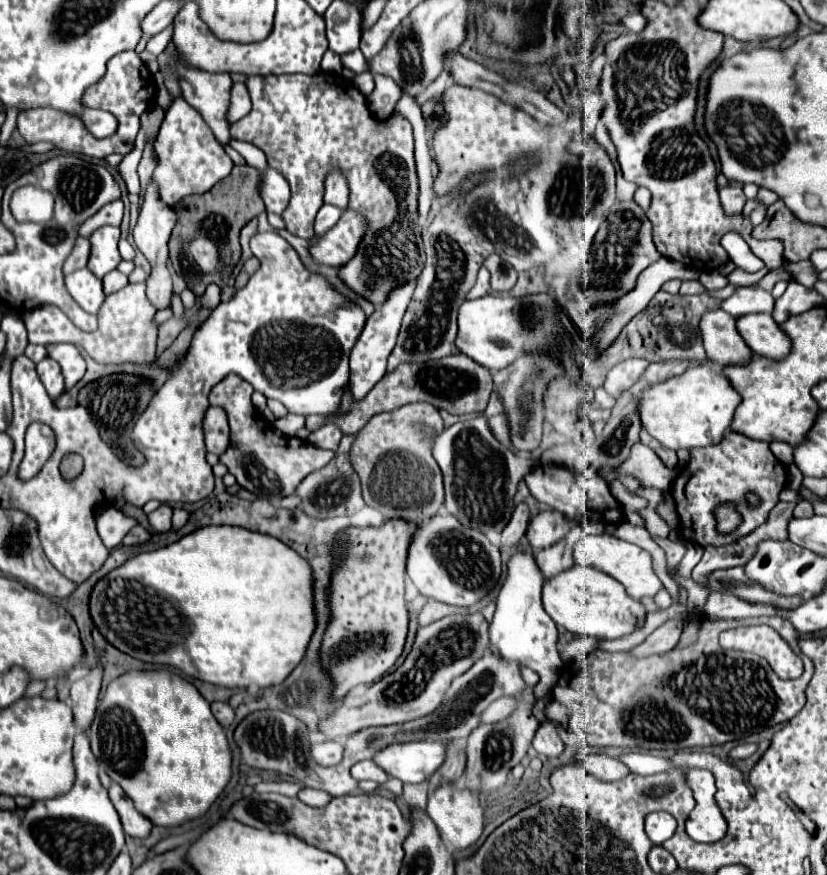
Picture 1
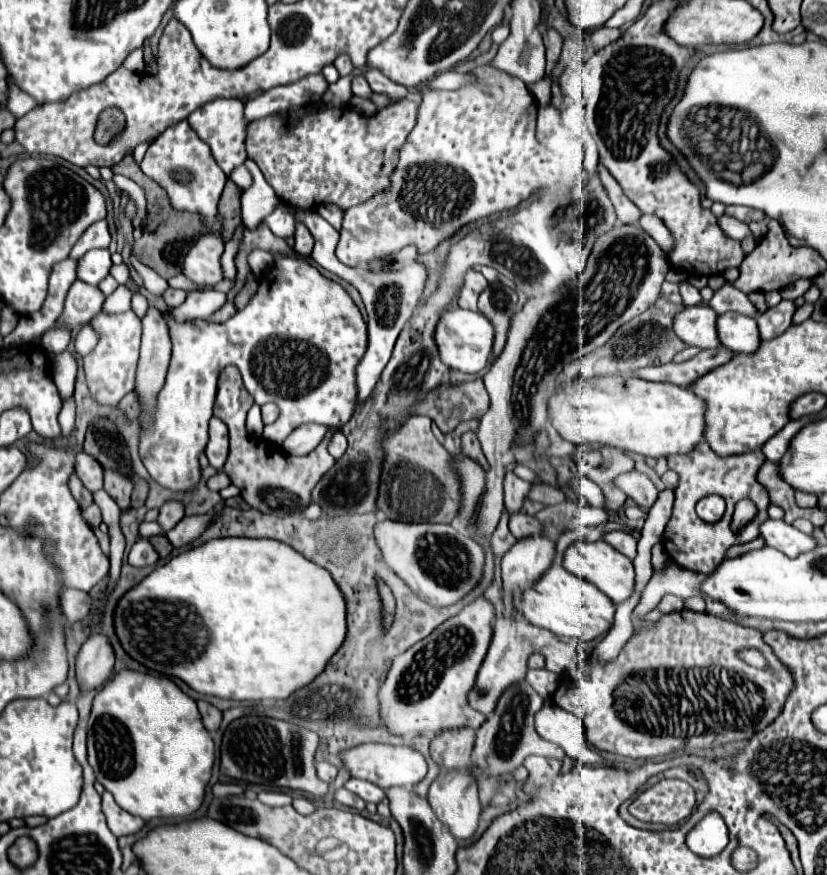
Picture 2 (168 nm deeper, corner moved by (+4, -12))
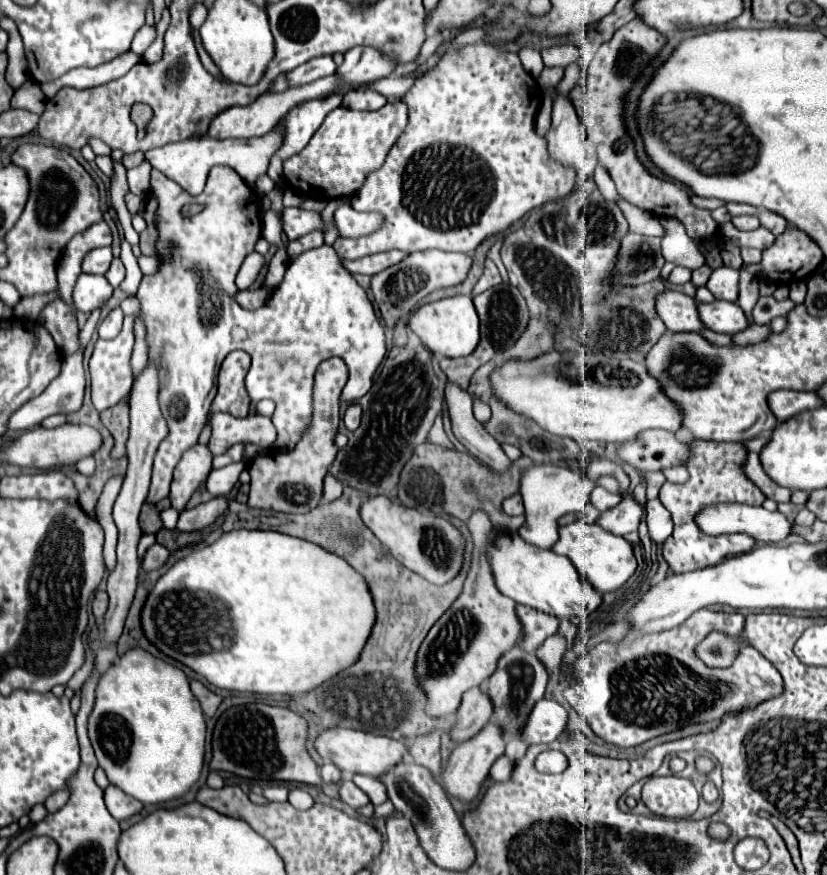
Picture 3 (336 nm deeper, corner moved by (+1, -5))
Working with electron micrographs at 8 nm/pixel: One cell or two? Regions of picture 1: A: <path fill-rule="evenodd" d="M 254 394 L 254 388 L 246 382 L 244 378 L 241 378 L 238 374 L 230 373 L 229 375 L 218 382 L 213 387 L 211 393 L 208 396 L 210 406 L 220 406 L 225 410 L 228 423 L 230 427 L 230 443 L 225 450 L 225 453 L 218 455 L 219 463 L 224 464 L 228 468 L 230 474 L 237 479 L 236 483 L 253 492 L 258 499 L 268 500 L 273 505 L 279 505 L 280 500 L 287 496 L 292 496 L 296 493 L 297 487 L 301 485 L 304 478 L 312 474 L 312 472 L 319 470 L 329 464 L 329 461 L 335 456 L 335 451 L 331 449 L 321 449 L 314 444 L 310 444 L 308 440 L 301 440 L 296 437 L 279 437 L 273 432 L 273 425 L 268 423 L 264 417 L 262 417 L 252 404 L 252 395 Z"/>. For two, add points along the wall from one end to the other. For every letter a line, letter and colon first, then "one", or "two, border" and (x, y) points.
A: one

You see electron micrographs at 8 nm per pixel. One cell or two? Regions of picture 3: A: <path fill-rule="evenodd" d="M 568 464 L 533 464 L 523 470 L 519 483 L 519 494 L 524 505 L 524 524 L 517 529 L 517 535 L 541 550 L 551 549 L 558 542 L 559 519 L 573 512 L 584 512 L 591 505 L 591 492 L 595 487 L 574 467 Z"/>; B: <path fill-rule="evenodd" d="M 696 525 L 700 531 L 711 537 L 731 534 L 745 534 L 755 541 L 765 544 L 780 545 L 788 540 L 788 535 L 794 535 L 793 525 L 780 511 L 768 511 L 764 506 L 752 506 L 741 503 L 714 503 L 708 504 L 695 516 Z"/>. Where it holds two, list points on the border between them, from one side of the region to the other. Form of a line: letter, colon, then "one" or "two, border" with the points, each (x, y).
A: one
B: one

